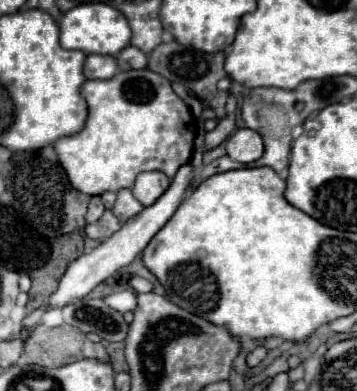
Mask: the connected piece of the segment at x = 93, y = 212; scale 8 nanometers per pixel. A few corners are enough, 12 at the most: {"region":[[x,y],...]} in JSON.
{"region":[[92,196],[86,222],[96,222],[104,212],[100,196]]}

